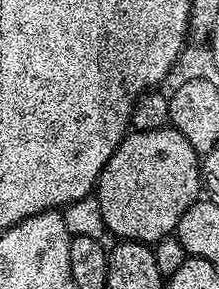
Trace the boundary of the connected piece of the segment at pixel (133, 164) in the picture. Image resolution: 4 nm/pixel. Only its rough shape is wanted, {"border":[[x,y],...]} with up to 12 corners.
{"border":[[177,130],[128,132],[93,196],[110,236],[154,243],[201,193]]}

